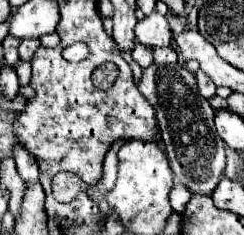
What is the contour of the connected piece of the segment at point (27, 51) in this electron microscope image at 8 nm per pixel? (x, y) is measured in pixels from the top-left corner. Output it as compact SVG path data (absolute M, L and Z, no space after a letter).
M23 39L21 45L19 45L21 61L31 61L33 53L37 51L37 47L39 47L39 39Z

